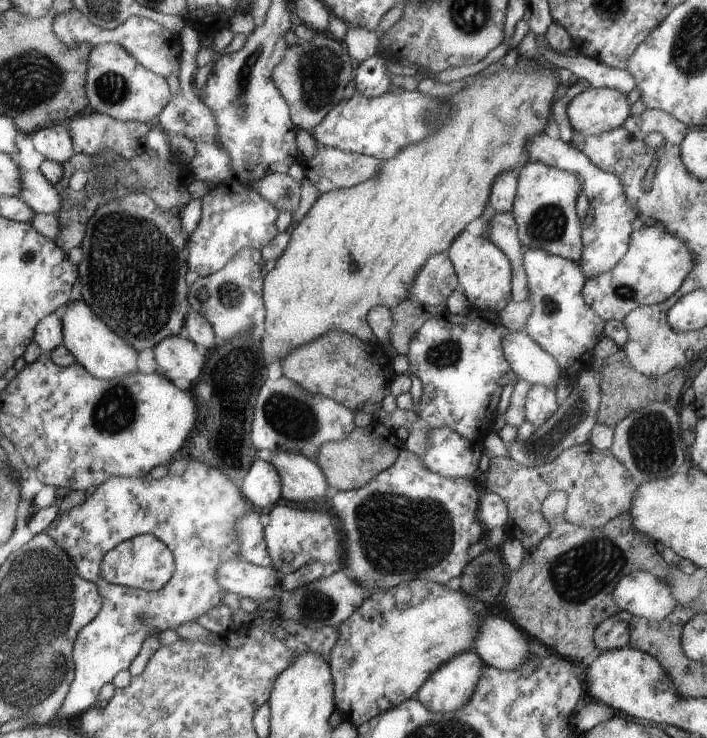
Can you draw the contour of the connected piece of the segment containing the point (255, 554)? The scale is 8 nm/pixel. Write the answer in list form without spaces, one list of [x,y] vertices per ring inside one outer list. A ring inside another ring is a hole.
[[[253,510],[236,521],[237,535],[241,546],[242,561],[261,567],[272,565],[266,543],[263,539],[264,512]]]

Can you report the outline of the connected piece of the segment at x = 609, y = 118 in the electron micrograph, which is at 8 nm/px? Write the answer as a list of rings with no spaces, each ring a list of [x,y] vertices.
[[[590,87],[567,104],[566,116],[574,131],[588,135],[607,133],[630,116],[627,95],[616,89]]]

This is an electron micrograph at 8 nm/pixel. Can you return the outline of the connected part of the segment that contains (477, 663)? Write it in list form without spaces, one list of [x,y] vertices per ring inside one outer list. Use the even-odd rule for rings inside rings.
[[[473,650],[461,652],[460,655],[453,656],[437,671],[434,671],[414,698],[435,713],[453,713],[470,700],[470,697],[476,691],[477,684],[481,680],[485,666],[486,664],[481,659],[481,656],[478,656]]]

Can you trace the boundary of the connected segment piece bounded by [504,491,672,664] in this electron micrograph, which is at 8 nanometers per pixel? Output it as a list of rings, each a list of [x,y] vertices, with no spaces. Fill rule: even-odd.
[[[554,491],[544,500],[544,515],[552,531],[538,546],[526,549],[523,565],[519,569],[508,571],[504,608],[512,616],[514,624],[528,636],[534,636],[544,646],[556,650],[565,660],[581,664],[582,658],[596,648],[597,627],[619,611],[613,590],[620,579],[636,571],[651,572],[666,579],[672,568],[664,560],[660,544],[638,534],[628,513],[618,515],[601,527],[578,526],[563,519],[562,505],[568,501],[569,496],[564,491]]]

